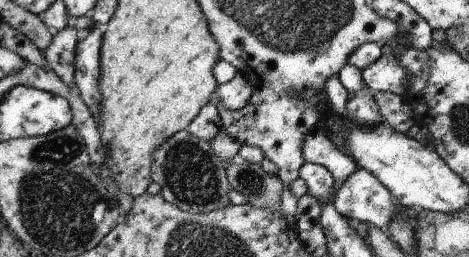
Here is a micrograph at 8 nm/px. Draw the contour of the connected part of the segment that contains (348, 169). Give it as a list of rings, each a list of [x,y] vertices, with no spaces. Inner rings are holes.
[[[326,127],[313,128],[304,135],[302,155],[305,162],[313,162],[326,167],[334,177],[334,189],[332,196],[338,193],[338,189],[344,185],[344,181],[356,171],[356,163],[352,157],[344,155],[329,137]]]

